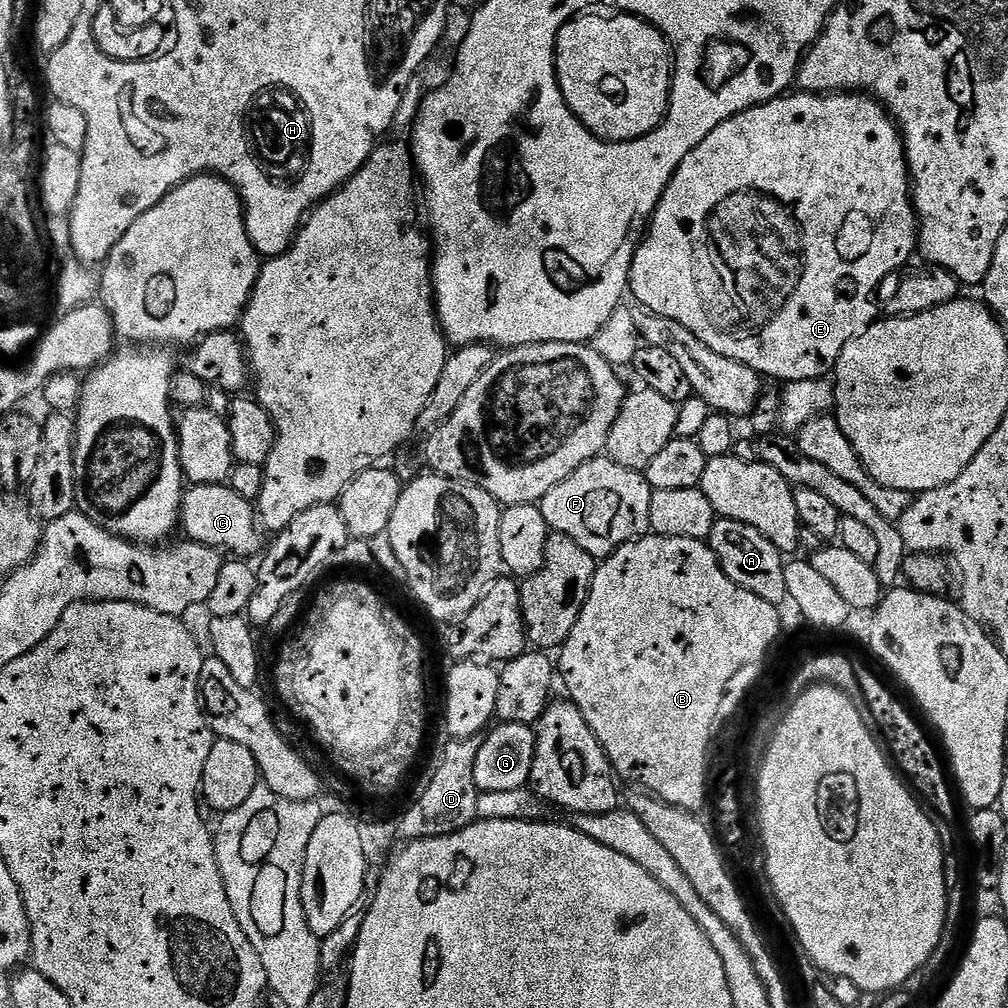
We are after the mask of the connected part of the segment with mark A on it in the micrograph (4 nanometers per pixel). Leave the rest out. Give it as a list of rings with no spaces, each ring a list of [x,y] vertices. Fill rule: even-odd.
[[[723,518],[717,519],[716,525],[710,530],[707,543],[712,545],[724,573],[738,586],[742,586],[742,590],[750,590],[750,594],[758,594],[758,598],[766,598],[766,602],[777,606],[788,600],[785,557],[772,545],[770,538],[754,530],[754,526]]]

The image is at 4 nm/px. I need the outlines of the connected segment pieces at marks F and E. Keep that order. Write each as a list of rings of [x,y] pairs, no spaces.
[[[597,458],[578,466],[578,470],[570,474],[570,478],[558,482],[558,486],[550,490],[550,494],[540,499],[538,507],[551,531],[566,534],[566,538],[574,538],[574,542],[578,542],[582,550],[597,558],[603,558],[617,552],[623,544],[639,540],[651,529],[650,502],[653,491],[644,472],[635,472],[626,466],[618,466],[618,462],[607,458]]]
[[[800,92],[795,94],[796,96],[792,95],[785,94],[777,100],[771,100],[765,104],[754,106],[745,112],[738,113],[734,118],[722,122],[722,126],[710,130],[710,134],[706,134],[706,138],[702,138],[702,142],[698,142],[698,146],[694,146],[694,150],[690,150],[690,154],[686,154],[682,166],[674,174],[674,178],[666,186],[666,190],[658,202],[656,212],[652,215],[646,229],[646,235],[636,245],[636,253],[632,259],[632,269],[628,279],[630,296],[631,299],[633,296],[633,301],[636,304],[646,306],[646,310],[650,310],[662,318],[670,318],[670,322],[682,322],[682,326],[686,326],[686,330],[690,330],[690,334],[694,334],[694,338],[706,342],[706,346],[710,350],[714,350],[714,354],[722,354],[722,358],[730,358],[734,362],[750,366],[755,372],[760,373],[761,377],[768,378],[768,376],[773,376],[776,380],[784,380],[783,382],[825,379],[835,369],[842,350],[846,350],[846,342],[854,342],[854,338],[866,334],[866,330],[870,325],[876,323],[878,313],[876,313],[876,304],[872,299],[875,298],[876,291],[880,288],[880,283],[891,272],[898,271],[911,258],[912,252],[914,256],[918,248],[918,221],[916,219],[916,210],[912,203],[912,186],[908,174],[908,160],[904,156],[904,142],[900,135],[900,129],[897,128],[896,121],[892,119],[888,109],[879,100],[867,94],[813,94],[811,92]]]

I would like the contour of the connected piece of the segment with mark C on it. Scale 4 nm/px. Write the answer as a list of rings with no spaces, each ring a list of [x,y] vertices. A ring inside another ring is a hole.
[[[193,484],[184,493],[184,500],[180,504],[180,524],[189,541],[201,544],[207,548],[215,548],[224,554],[231,554],[236,558],[252,558],[256,551],[259,553],[261,525],[258,523],[258,512],[253,501],[234,494],[234,490],[227,484]]]

